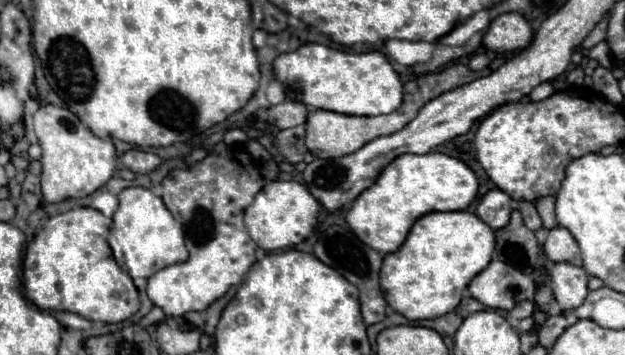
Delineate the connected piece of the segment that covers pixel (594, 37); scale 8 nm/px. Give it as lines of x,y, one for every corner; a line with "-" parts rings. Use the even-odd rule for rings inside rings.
604,18
604,20
598,22
596,28
586,36
586,40
582,42
582,46
584,46
584,48
592,48
592,46
596,46
598,42
602,42
602,40
606,38
606,26
608,26
608,20

